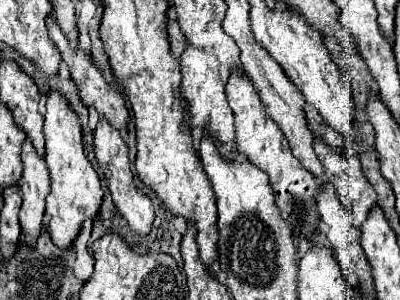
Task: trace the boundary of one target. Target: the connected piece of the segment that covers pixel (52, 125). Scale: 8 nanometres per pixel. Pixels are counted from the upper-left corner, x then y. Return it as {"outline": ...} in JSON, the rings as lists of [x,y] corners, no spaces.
{"outline":[[[51,91],[47,97],[47,113],[45,113],[45,161],[51,179],[51,191],[45,199],[45,227],[49,229],[51,241],[59,249],[69,249],[85,219],[97,219],[101,209],[101,181],[93,165],[87,161],[81,143],[81,123],[79,117],[69,109],[65,97],[57,91]]]}

